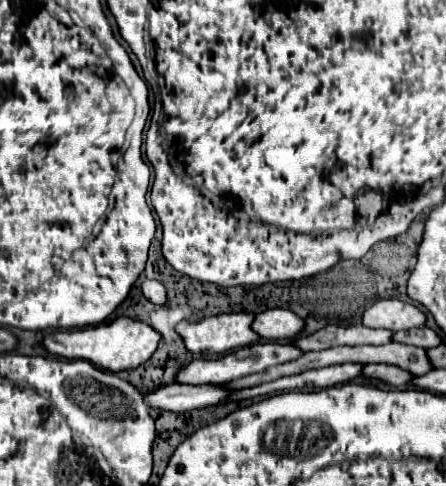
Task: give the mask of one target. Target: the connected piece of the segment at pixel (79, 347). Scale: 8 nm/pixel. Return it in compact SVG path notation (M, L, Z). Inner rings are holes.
M119 316L111 322L89 326L89 328L77 328L77 330L61 330L61 332L51 332L43 338L43 348L53 354L53 356L63 356L63 358L81 358L89 360L95 366L109 370L109 372L121 372L121 370L131 370L141 364L145 364L151 354L157 350L161 336L149 326L133 318Z

